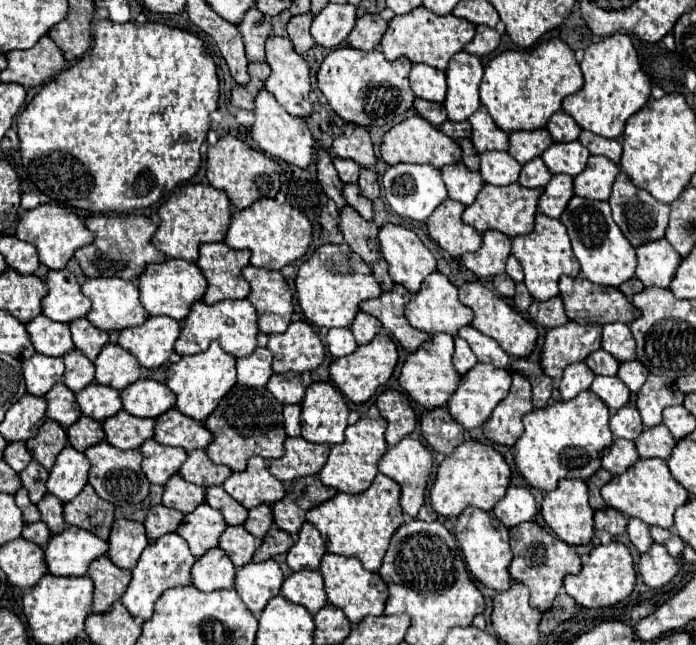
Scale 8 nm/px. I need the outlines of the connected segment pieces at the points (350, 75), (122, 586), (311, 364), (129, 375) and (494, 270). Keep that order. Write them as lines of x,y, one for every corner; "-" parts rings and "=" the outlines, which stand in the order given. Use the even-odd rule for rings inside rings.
339,47
331,51
319,71
317,83
331,109
347,123
371,127
371,125
391,125
401,119
413,105
413,91
409,87
411,61
399,57
397,61
387,61
381,51
359,51
353,47
=
103,555
89,565
87,577
91,577
91,581
95,585
93,613
105,613
125,593
127,583
131,579
131,571
115,567
109,561
109,557
=
295,321
287,327
285,333
281,335
269,335
269,343
267,349
273,353
273,371
275,373
303,373
303,371
313,371
323,363
325,357
325,349
321,339
317,337
317,333
311,329
311,325
307,325
305,321
=
107,343
95,359
95,381
117,391
139,379
139,363
119,345
=
485,231
477,251
461,257
463,265
479,277
493,277
505,271
505,261
511,253
511,239
499,231

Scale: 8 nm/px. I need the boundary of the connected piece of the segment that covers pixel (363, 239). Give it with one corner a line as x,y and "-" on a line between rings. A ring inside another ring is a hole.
345,205
339,211
339,231
343,233
345,243
361,257
365,263
373,265
381,257
377,251
377,225
371,221
365,221
357,211
349,205

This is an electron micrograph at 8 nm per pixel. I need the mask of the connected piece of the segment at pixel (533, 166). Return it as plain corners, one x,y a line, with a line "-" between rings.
541,157
529,161
523,165
521,169
521,175
519,175
519,183
525,185
525,187
545,187
551,179
551,173
549,169
545,167
545,163
541,161

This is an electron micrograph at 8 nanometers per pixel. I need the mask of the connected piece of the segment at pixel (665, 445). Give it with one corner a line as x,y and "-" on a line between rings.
659,423
657,427
649,427
643,429
643,433
637,437
635,447
639,457
647,459
647,457
659,457
659,459
667,459
671,455
671,449
675,447
675,437
671,435
671,431

